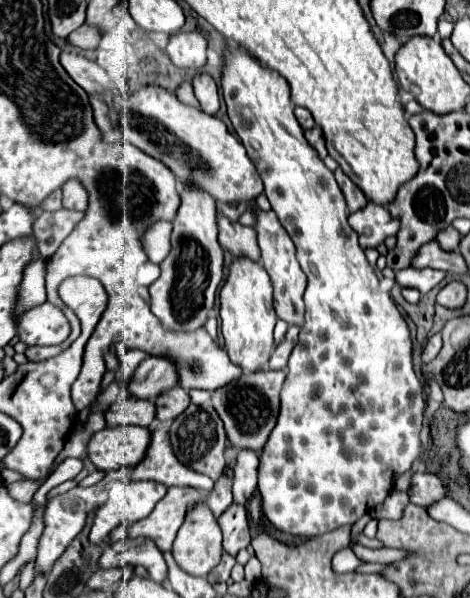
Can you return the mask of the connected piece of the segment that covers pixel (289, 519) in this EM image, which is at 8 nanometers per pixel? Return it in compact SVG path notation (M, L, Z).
M228 43L222 65L222 95L234 131L256 165L264 181L264 193L282 227L292 237L300 267L308 277L304 293L306 323L286 367L276 429L260 453L258 493L264 517L276 529L294 537L318 537L340 525L356 523L366 511L382 503L398 475L408 471L420 455L422 383L412 367L408 325L390 293L380 291L378 277L366 261L356 233L348 227L344 195L334 181L334 173L312 151L294 117L286 79L260 65L246 49Z

